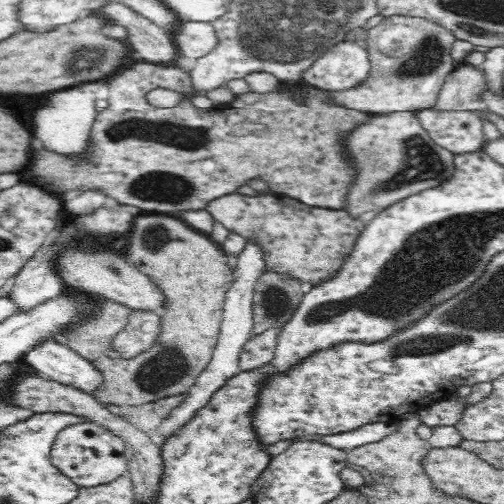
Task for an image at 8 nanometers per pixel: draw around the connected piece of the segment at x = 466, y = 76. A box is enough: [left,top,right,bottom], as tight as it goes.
[434,64,487,111]

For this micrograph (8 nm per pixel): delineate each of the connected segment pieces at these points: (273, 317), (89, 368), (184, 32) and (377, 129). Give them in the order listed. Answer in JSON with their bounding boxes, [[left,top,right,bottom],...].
[[253,270,311,335],[20,339,102,393],[169,22,216,58],[338,111,454,220]]

